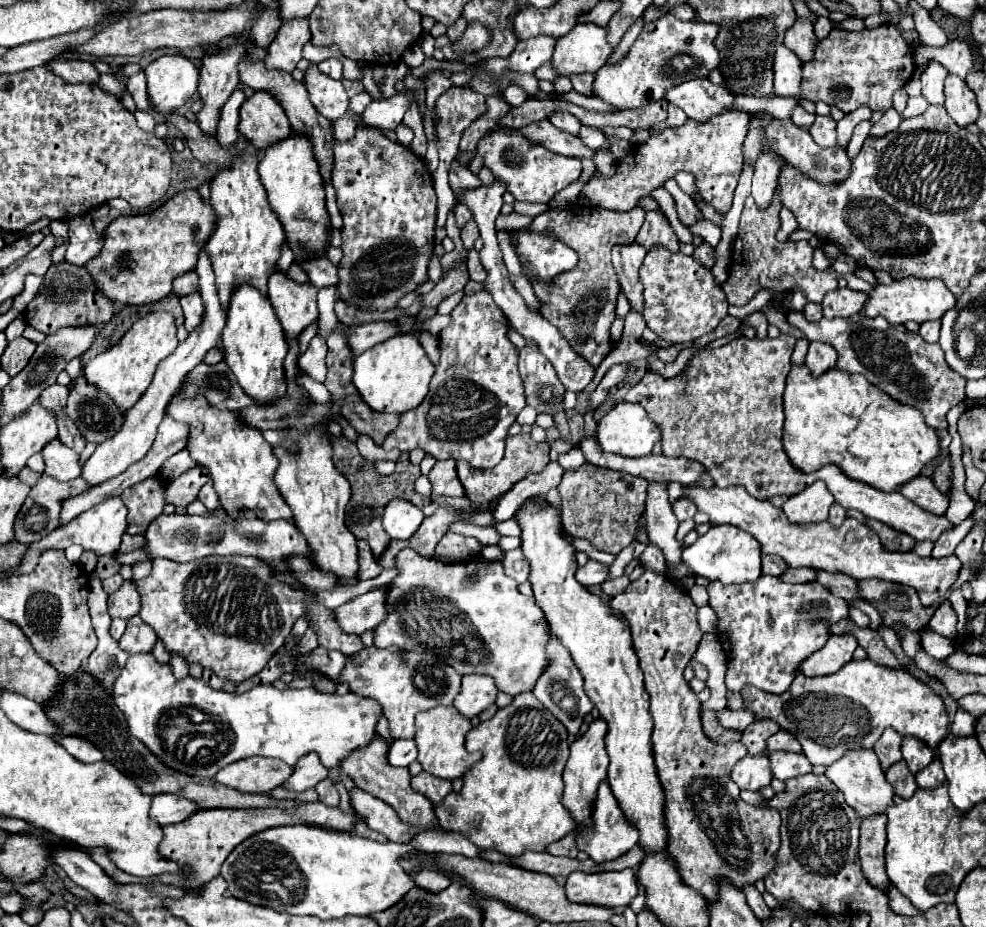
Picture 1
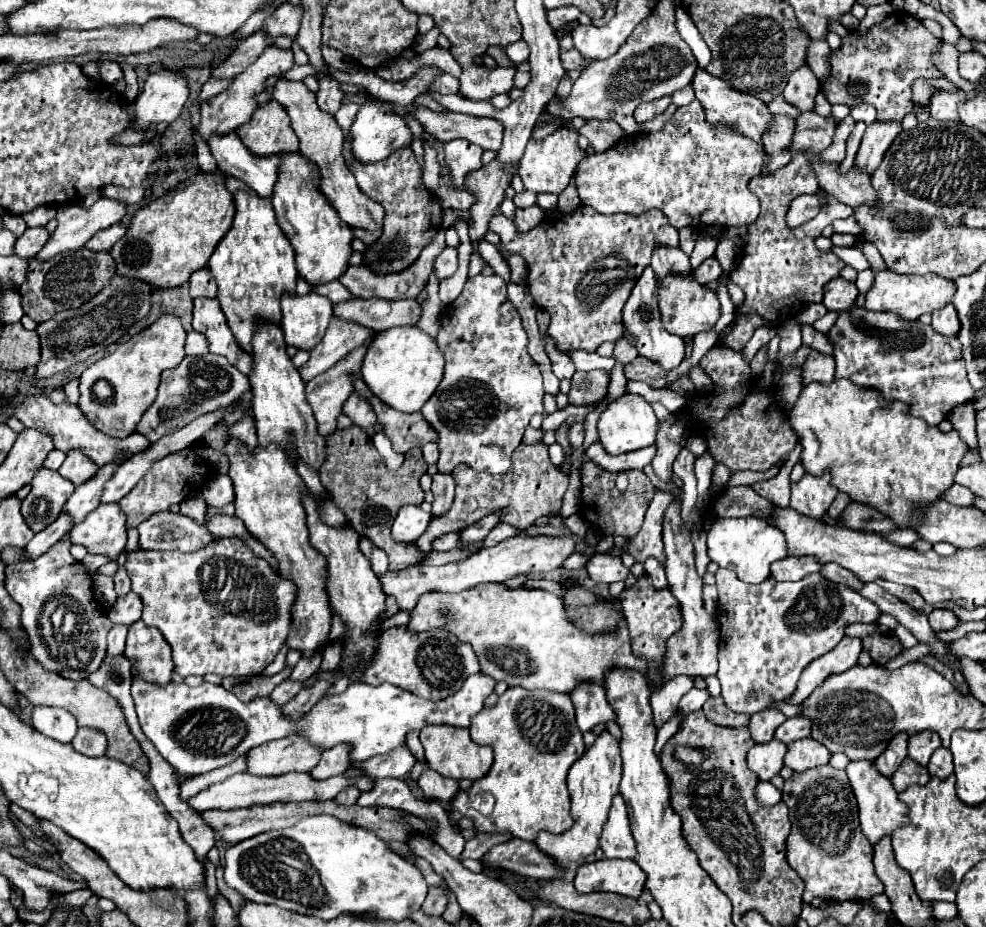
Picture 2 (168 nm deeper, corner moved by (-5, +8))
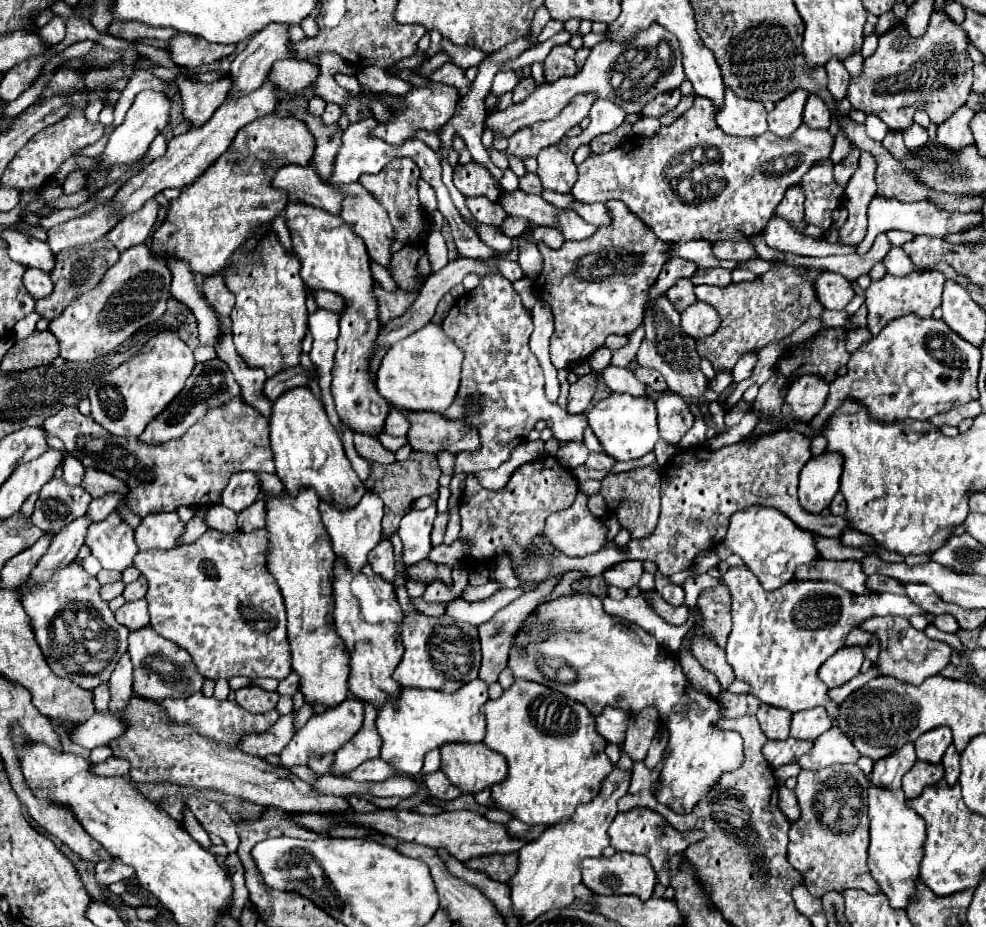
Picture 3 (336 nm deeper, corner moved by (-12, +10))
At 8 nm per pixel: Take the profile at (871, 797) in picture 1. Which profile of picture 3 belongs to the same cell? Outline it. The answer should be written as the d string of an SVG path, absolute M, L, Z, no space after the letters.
M869 780L869 820L871 820L871 846L869 846L869 870L881 884L893 908L905 908L915 892L919 876L919 860L925 842L925 824L917 812L905 804L903 790L877 788Z

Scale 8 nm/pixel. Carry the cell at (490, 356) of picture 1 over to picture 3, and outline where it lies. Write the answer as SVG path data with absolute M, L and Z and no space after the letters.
M501 274L483 276L475 290L465 292L453 304L441 328L465 354L457 396L443 416L477 428L481 438L477 450L455 454L453 474L499 468L519 444L527 442L527 434L535 428L537 420L545 420L553 430L553 438L561 440L561 444L583 440L585 416L569 414L545 396L543 370L529 350L533 318L507 278Z

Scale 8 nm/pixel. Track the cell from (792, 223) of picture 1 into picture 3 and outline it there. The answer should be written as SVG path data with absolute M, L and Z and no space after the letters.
M833 162L815 164L801 178L801 186L805 190L805 222L827 232L831 228L831 208L835 210L843 200L843 188L833 182Z

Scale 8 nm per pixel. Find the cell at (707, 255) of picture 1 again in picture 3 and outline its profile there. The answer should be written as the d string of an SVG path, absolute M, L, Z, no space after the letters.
M699 268L691 276L693 284L713 284L713 286L725 286L731 282L731 270L727 268Z

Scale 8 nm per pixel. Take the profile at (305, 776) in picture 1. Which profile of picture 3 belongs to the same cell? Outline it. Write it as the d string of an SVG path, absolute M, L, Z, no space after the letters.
M361 702L364 706L363 726L347 744L343 744L343 748L339 748L339 752L335 752L335 760L331 766L335 774L347 774L355 770L361 762L379 756L381 738L377 736L375 728L377 709L371 703Z

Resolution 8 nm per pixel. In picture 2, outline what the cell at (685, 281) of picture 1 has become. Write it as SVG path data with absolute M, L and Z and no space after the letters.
M692 274L682 278L682 276L666 276L664 282L658 286L658 306L662 312L662 322L664 328L670 334L676 336L696 336L698 332L710 330L716 320L720 318L720 302L714 296L714 292L710 292L708 288L704 288L702 284L694 282Z

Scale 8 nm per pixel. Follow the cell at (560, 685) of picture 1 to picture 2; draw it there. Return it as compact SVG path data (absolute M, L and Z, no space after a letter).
M584 682L570 694L576 706L576 722L582 732L590 732L598 724L616 720L612 706L606 700L606 692L598 684Z

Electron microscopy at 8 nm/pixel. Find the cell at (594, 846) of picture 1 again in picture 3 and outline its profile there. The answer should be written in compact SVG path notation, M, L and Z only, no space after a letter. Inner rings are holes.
M637 806L637 808L629 810L629 812L619 812L619 814L613 818L613 822L611 822L611 826L609 826L609 836L611 836L611 846L613 846L617 852L633 852L633 854L643 854L643 856L647 856L647 858L653 862L653 868L655 868L655 872L657 872L661 884L667 886L671 874L673 874L673 872L677 870L677 866L679 866L681 854L685 852L687 844L693 842L693 840L699 840L699 838L701 838L701 832L685 832L685 834L681 834L681 832L677 832L677 830L671 828L671 840L669 840L669 838L663 836L663 832L661 832L663 820L665 820L665 818L663 818L661 814L657 814L657 812L649 810L649 808ZM669 854L671 854L671 862L669 862L669 864L671 864L671 870L667 872L667 870L663 870L663 864L665 864L665 858L667 858Z

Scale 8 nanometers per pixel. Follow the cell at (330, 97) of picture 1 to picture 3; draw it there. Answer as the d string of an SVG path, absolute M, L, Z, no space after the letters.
M327 104L327 108L325 108L321 118L325 120L325 124L335 124L341 114L343 114L343 108L339 104Z

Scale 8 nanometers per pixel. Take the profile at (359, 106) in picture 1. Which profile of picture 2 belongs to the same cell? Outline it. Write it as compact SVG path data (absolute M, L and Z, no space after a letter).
M344 104L336 114L334 114L334 118L336 118L336 122L338 122L338 126L346 132L348 128L350 128L350 124L352 124L352 118L354 118L354 114L358 112L358 106L354 104Z

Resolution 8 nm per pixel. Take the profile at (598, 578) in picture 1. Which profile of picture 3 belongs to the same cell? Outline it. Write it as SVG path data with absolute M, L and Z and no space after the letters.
M627 560L627 562L615 564L613 568L607 568L603 572L603 578L611 586L619 586L623 590L629 590L631 586L635 586L639 582L641 574L643 574L643 564L639 560Z

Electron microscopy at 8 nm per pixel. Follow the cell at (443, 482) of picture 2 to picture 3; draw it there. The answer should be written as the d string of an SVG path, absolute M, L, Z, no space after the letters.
M449 510L447 512L437 512L437 518L435 518L435 524L433 524L433 532L431 532L431 544L433 546L439 546L443 542L447 520L449 520Z

